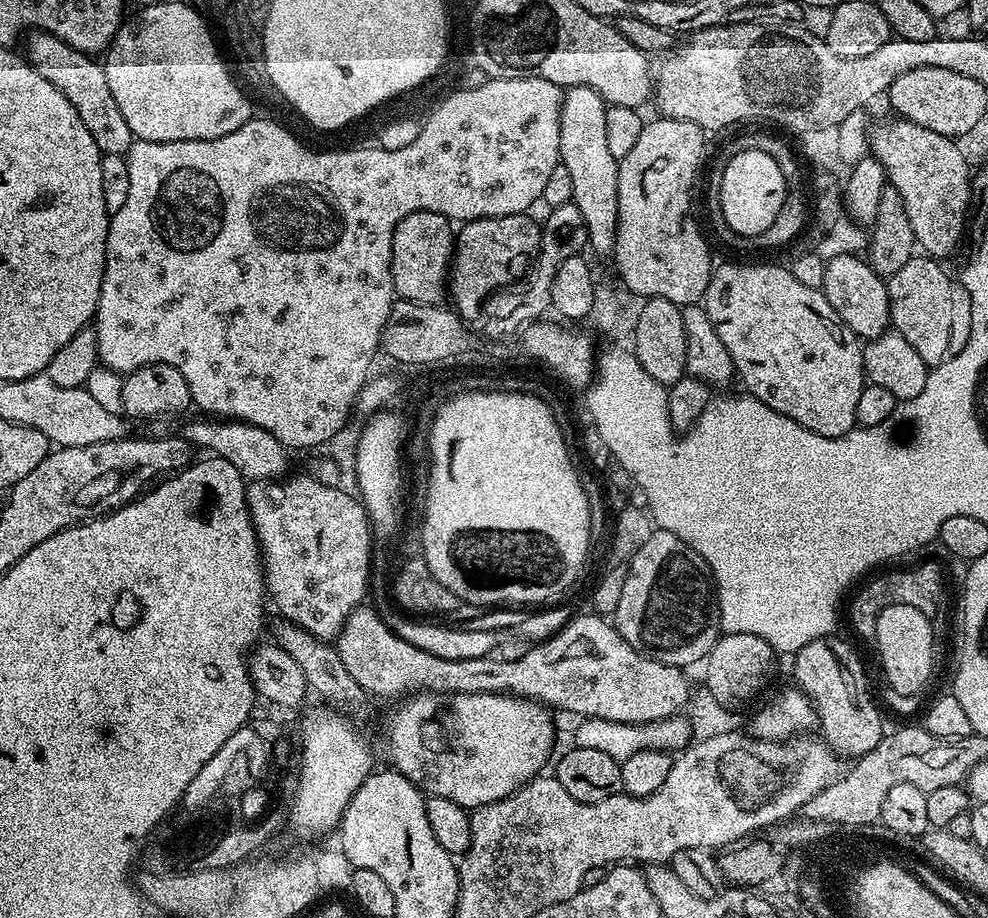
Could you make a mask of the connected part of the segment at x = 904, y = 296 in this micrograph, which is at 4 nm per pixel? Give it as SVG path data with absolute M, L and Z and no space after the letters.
M916 254L898 274L887 277L888 301L890 302L890 324L895 331L910 342L910 346L918 352L918 358L929 366L935 366L954 358L966 346L970 338L972 329L972 303L970 294L964 289L963 283L956 280L943 268L939 259L933 258L927 254Z

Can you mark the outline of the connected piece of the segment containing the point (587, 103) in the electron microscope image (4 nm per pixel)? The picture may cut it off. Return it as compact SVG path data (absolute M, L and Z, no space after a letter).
M581 84L567 89L560 102L560 163L570 170L570 178L574 178L572 203L578 206L584 218L590 248L611 253L616 237L618 162L614 154L610 154L610 142L606 139L604 99L592 88Z

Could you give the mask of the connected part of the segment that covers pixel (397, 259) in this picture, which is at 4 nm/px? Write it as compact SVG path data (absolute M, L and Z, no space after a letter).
M415 212L394 230L392 239L392 287L401 300L439 305L446 296L446 281L454 255L454 224L437 212Z

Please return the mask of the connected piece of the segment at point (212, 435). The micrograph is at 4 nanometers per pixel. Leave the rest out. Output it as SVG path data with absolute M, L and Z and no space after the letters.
M209 421L190 422L180 429L180 435L184 440L191 442L193 447L206 448L210 450L209 453L230 462L245 481L275 479L285 473L283 471L288 464L289 451L269 431L244 421Z

